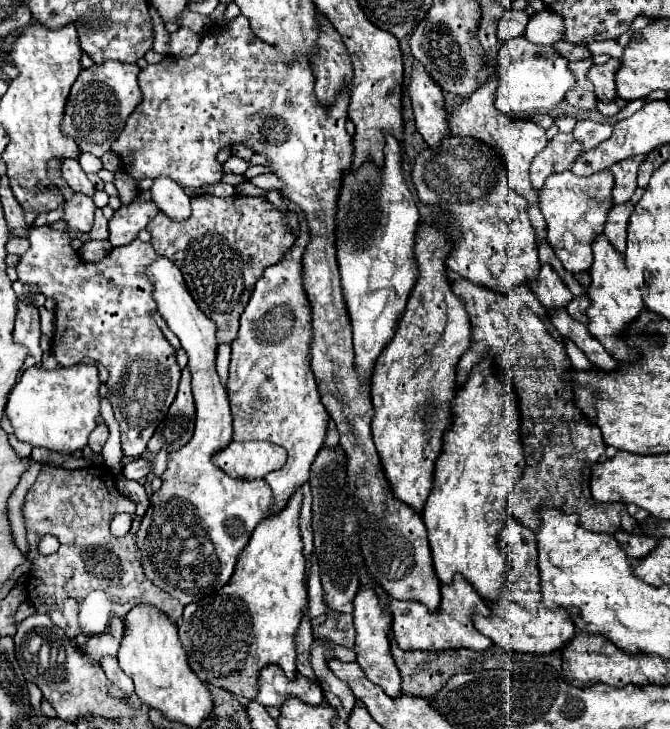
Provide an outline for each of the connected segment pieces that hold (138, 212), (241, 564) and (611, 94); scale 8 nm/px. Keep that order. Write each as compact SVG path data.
M138 197L130 205L120 207L108 221L110 229L108 241L112 243L112 247L128 245L130 241L134 241L138 231L146 229L146 225L156 217L158 211L152 201L142 201Z
M298 487L280 513L258 523L246 549L238 555L234 577L230 577L208 603L186 605L182 625L178 623L180 641L188 653L192 671L204 683L218 685L236 697L256 697L256 673L264 665L280 665L288 679L294 679L296 675L294 635L306 601L306 567L298 527L302 497Z
M610 59L604 65L594 65L588 73L588 79L594 85L594 93L598 99L602 101L614 101L616 99L616 83L614 83L614 73L618 71L620 61L618 59Z

